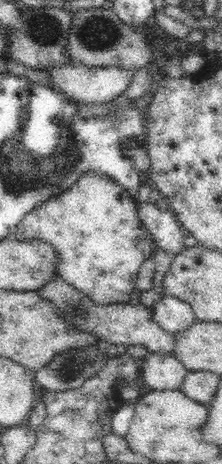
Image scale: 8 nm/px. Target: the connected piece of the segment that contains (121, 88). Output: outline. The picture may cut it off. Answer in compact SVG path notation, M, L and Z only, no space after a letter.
M78 64L48 67L43 71L61 91L84 104L108 102L122 96L134 74L134 71L118 67Z

